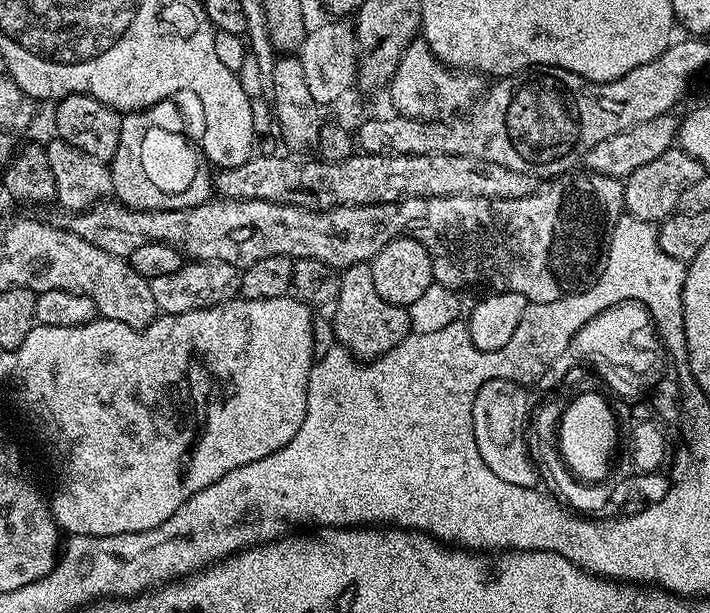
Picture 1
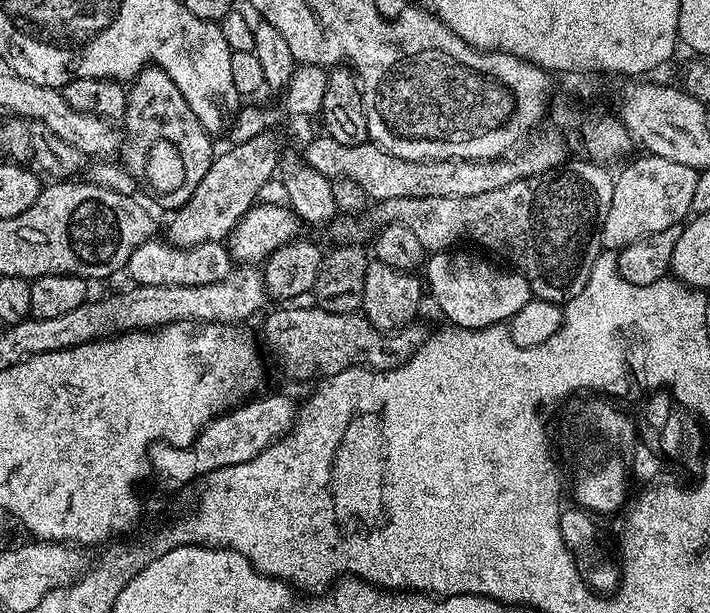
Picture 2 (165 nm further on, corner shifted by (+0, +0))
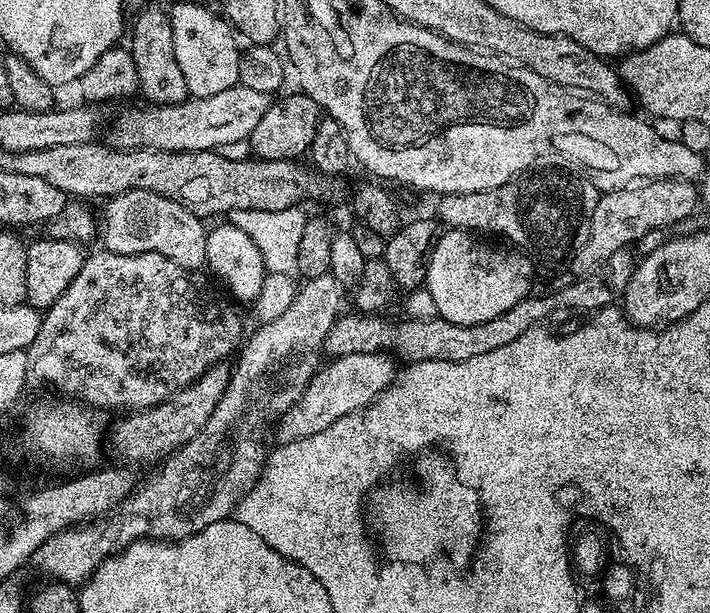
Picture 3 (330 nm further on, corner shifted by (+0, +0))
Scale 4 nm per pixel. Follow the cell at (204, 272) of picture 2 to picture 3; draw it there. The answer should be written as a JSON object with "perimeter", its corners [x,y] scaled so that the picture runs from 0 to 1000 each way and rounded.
{"perimeter":[[[183,310],[170,320],[156,321],[144,352],[145,403],[161,414],[228,414],[251,434],[280,439],[292,426],[289,361],[275,352],[262,336],[237,326],[211,310]]]}

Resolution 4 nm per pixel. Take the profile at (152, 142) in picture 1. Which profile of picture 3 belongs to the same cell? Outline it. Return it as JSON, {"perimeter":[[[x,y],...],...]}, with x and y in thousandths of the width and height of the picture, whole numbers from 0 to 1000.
{"perimeter":[[[210,10],[201,20],[190,21],[183,46],[186,72],[183,83],[189,95],[189,109],[194,113],[196,155],[204,157],[214,173],[227,170],[254,170],[266,162],[268,152],[262,140],[262,127],[256,121],[256,108],[251,108],[251,95],[245,95],[245,49],[242,28],[235,18]]]}

